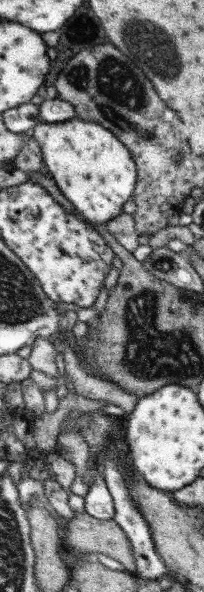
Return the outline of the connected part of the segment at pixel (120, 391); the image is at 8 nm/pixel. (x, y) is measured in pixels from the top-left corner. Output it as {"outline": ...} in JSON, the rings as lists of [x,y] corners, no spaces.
{"outline":[[[60,336],[54,339],[57,351],[63,353],[64,371],[72,383],[75,393],[81,397],[93,400],[106,400],[110,404],[120,407],[126,415],[129,415],[138,405],[140,397],[122,388],[122,386],[102,379],[92,373],[86,367],[80,365],[78,355],[72,350],[69,341],[60,341]]]}

